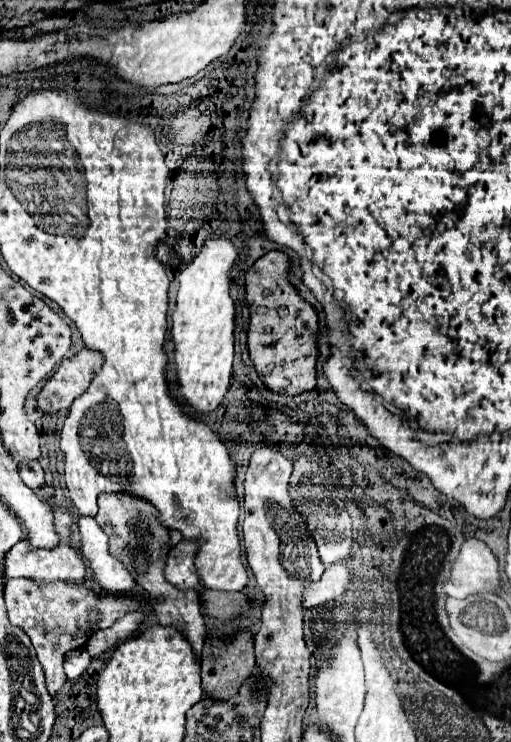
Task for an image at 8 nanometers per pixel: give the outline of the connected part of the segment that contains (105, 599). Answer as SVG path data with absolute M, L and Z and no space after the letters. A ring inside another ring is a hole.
M11 578L5 582L5 604L7 614L13 626L19 626L29 638L37 652L37 658L45 672L45 684L47 692L55 698L55 694L65 684L65 672L63 662L67 652L83 648L89 636L95 630L109 628L115 620L125 616L127 612L135 612L141 608L143 600L129 598L129 596L115 596L115 594L95 594L91 586L77 582L77 584L63 584L63 582L35 582L27 578ZM87 612L99 612L99 624L91 624L87 620Z

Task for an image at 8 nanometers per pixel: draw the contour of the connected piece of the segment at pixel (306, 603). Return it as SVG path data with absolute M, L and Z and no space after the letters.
M333 564L325 568L325 574L315 582L303 596L303 608L313 608L331 600L337 600L351 586L351 572L343 564Z

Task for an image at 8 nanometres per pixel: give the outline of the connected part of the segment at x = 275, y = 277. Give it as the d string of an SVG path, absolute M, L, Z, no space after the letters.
M273 250L261 256L245 274L245 304L249 306L249 316L251 316L249 328L247 328L247 350L249 350L249 358L253 360L253 366L265 388L277 394L297 396L297 394L303 394L315 388L315 380L317 380L315 340L317 340L319 326L317 326L317 312L307 302L303 302L293 290L289 276L287 276L287 268L289 268L287 254Z

